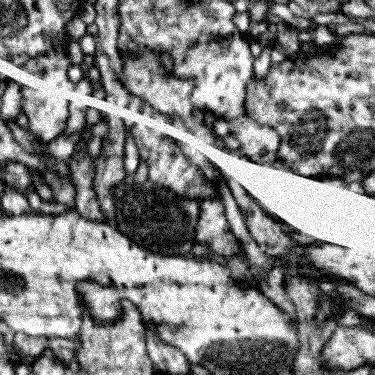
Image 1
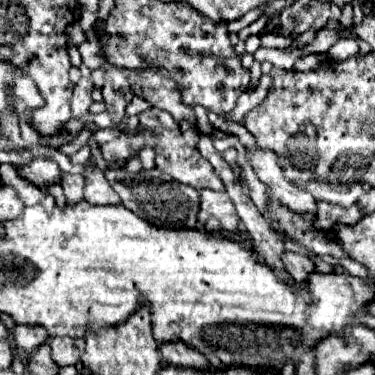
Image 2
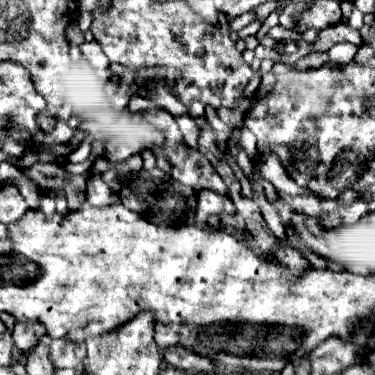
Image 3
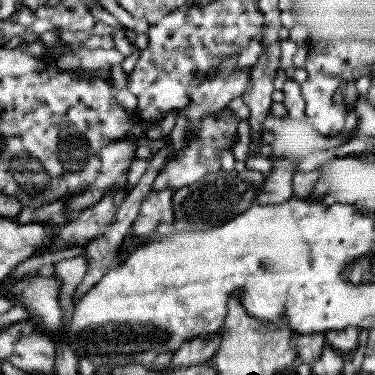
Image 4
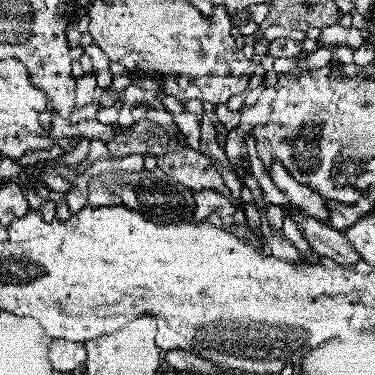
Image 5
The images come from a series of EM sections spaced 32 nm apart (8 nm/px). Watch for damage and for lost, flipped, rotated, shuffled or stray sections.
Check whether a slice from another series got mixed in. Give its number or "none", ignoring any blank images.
none

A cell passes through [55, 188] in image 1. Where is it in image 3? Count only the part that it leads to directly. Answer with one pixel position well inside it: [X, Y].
[75, 187]

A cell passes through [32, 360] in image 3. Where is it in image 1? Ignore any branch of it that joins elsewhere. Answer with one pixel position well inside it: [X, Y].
[45, 368]

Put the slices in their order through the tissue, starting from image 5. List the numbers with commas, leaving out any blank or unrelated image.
5, 3, 2, 4, 1

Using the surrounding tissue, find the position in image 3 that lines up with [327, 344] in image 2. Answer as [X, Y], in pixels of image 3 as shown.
[327, 344]

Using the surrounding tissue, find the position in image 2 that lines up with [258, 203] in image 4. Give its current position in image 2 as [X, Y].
[116, 203]

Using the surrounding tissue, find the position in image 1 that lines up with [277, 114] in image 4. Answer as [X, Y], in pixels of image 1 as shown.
[96, 117]

